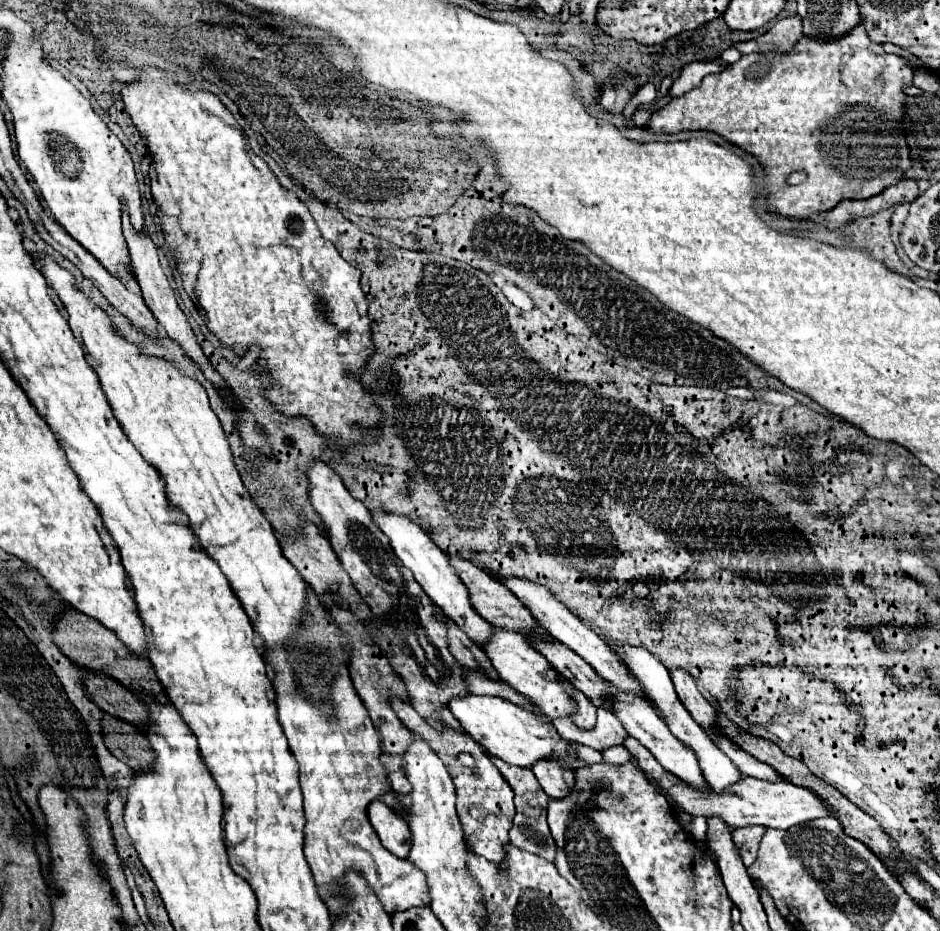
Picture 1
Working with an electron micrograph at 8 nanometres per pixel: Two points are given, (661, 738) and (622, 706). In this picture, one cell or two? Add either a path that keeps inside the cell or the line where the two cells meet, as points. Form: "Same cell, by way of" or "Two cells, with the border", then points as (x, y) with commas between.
Same cell, by way of (643, 716)

